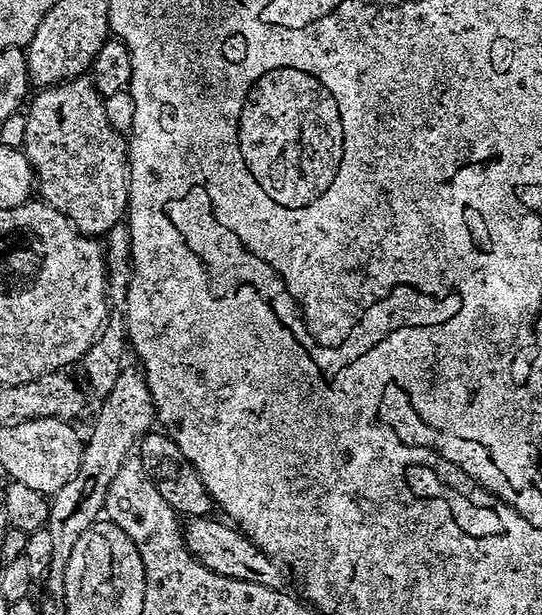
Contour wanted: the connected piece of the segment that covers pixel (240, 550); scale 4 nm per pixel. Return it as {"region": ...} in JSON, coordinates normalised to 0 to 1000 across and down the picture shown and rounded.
{"region":[[[358,839],[341,850],[339,873],[343,888],[356,896],[360,906],[400,933],[411,933],[435,943],[458,943],[472,950],[487,950],[504,959],[526,961],[531,928],[520,915],[467,881],[456,868],[446,867],[437,854],[397,839]]]}

